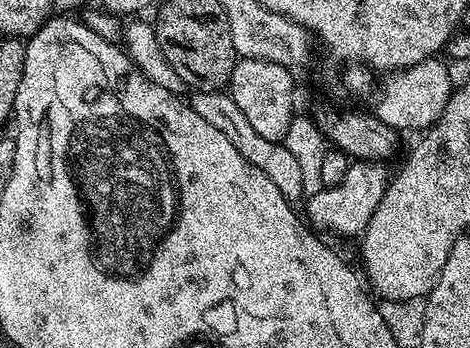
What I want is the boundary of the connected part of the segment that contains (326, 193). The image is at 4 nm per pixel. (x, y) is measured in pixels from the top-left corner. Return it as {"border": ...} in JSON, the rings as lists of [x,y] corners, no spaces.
{"border":[[[353,161],[346,172],[346,180],[342,184],[326,186],[307,199],[308,218],[317,231],[329,230],[332,234],[341,234],[344,238],[363,235],[364,229],[370,224],[370,216],[378,208],[382,196],[386,192],[390,181],[390,170],[383,161],[361,162]]]}

